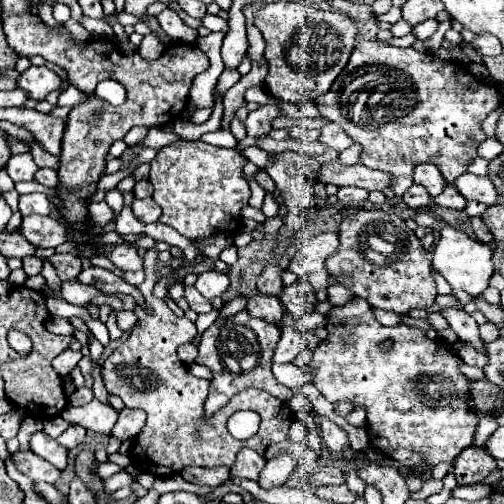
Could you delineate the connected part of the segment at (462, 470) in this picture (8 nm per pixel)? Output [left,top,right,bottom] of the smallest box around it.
[453,447,497,485]

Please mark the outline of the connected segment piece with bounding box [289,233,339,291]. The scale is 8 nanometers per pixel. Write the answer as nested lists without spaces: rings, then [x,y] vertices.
[[[321,233],[313,239],[307,239],[301,245],[301,249],[297,251],[297,255],[293,257],[289,269],[297,277],[305,279],[315,291],[327,289],[329,271],[327,271],[325,263],[337,251],[337,247],[339,247],[337,233]]]

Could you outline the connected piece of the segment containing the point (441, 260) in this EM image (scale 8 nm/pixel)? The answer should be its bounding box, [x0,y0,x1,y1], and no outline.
[414,213,493,297]

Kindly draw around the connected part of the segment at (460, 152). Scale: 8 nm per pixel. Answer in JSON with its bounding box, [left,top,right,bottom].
[315,41,499,195]

